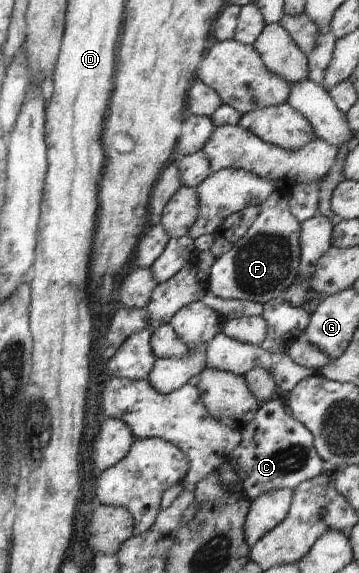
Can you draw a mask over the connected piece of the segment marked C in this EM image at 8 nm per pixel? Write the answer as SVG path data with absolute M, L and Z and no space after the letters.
M276 397L262 403L252 422L245 424L239 433L242 440L230 452L228 462L240 478L242 495L249 499L280 488L296 490L298 484L329 469L314 448L310 430L289 415Z

